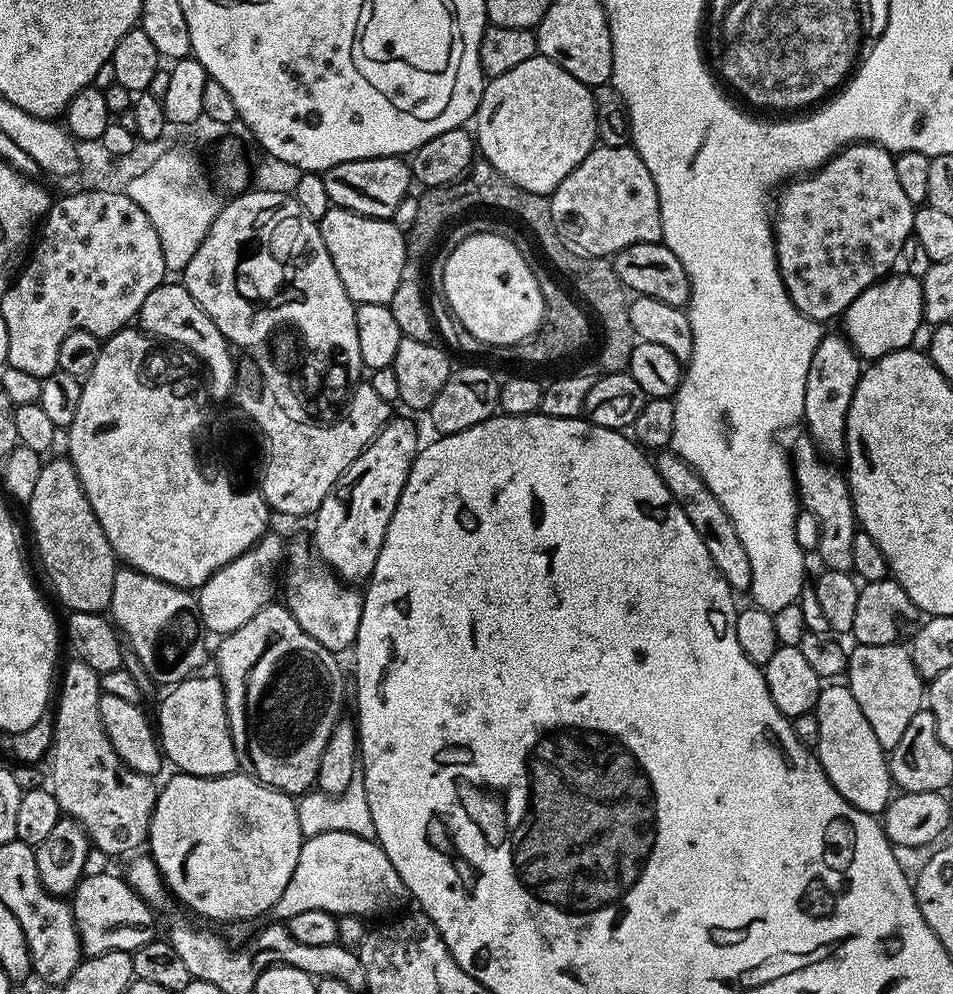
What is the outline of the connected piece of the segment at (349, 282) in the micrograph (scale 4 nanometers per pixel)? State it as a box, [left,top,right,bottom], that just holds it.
[318,206,409,305]

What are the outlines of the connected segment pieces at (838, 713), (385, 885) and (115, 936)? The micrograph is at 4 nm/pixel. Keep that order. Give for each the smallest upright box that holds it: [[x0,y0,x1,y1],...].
[[814,682,894,814],[270,830,409,922],[70,872,157,957]]

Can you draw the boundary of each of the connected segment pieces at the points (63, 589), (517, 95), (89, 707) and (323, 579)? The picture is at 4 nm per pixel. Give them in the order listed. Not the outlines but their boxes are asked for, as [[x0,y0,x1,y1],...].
[[26,460,118,613],[474,54,597,196],[50,658,158,856],[284,539,363,654]]

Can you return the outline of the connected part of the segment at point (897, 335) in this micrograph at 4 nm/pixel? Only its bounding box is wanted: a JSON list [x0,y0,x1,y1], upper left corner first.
[842,274,925,361]

